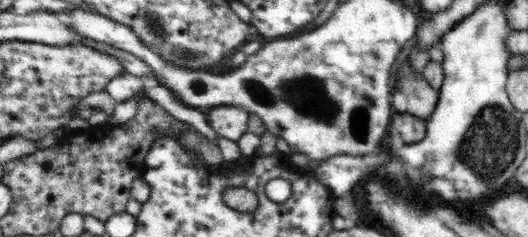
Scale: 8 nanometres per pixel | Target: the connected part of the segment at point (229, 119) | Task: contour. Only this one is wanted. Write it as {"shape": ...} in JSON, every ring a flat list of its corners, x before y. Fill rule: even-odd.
{"shape":[[220,105,208,111,208,123,223,138,238,143,242,134,248,131,248,114,240,107]]}

